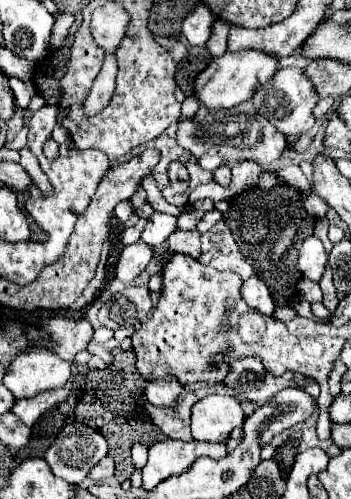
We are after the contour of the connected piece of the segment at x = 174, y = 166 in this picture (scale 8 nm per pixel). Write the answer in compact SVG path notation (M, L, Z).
M172 162L170 164L170 180L172 182L178 182L178 180L190 180L190 176L188 176L188 170L186 170L186 166L182 164L182 162Z

